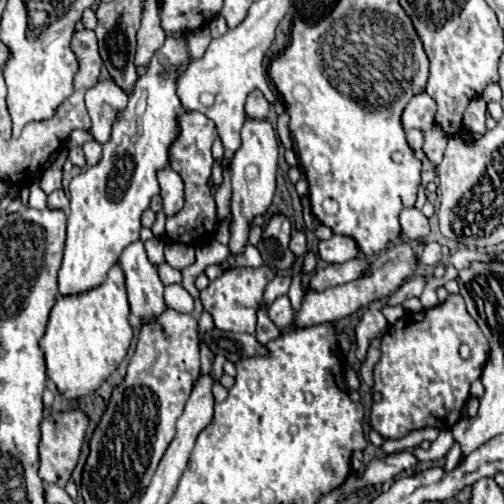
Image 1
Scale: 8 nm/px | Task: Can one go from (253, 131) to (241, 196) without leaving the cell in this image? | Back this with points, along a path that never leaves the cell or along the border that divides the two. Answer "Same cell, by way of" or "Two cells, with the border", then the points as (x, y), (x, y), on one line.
Same cell, by way of (266, 141), (260, 190), (246, 197)

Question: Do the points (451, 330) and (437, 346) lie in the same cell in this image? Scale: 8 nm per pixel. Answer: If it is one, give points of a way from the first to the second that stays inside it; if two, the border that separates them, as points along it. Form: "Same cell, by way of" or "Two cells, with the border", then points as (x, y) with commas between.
Same cell, by way of (444, 338)

